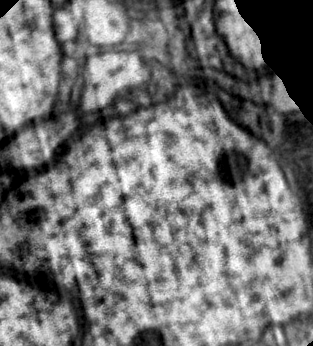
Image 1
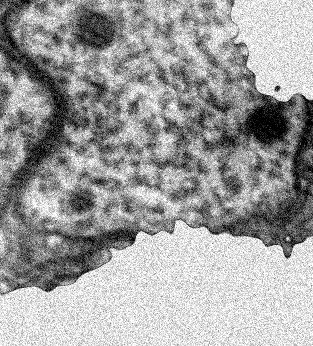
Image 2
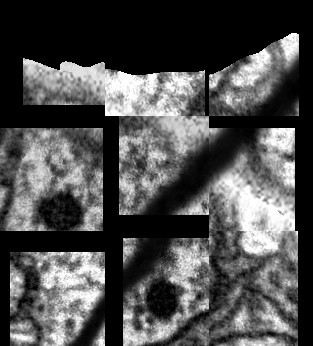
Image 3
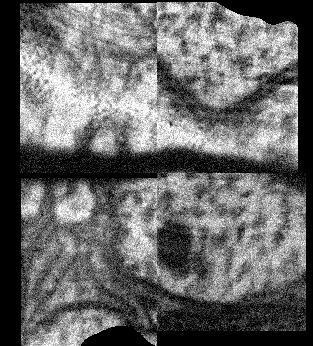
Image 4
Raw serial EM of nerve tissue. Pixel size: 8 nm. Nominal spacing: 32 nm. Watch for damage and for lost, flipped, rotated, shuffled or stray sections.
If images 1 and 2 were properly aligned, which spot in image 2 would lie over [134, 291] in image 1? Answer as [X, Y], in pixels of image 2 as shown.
[115, 82]

